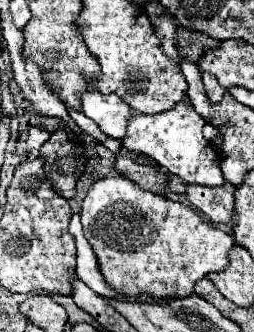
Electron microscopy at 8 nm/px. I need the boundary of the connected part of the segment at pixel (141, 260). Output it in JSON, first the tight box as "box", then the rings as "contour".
{"box":[81,177,233,297],"contour":[[[103,177],[93,183],[89,189],[83,209],[81,223],[85,231],[85,239],[91,243],[101,273],[105,281],[119,289],[121,293],[151,293],[153,297],[187,297],[193,293],[193,287],[199,279],[203,279],[211,271],[219,271],[229,265],[229,249],[233,247],[233,239],[221,231],[205,223],[191,207],[175,203],[163,195],[155,195],[137,187],[127,177]]]}

